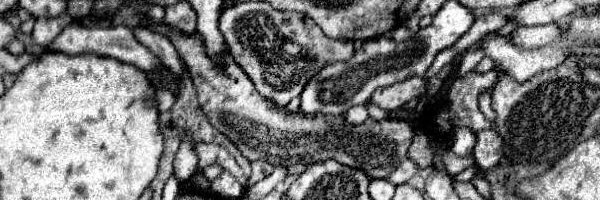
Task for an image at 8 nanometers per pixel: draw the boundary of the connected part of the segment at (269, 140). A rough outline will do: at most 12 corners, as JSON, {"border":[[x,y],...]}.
{"border":[[159,23],[199,107],[249,161],[387,177],[413,123],[287,111],[231,55]]}

